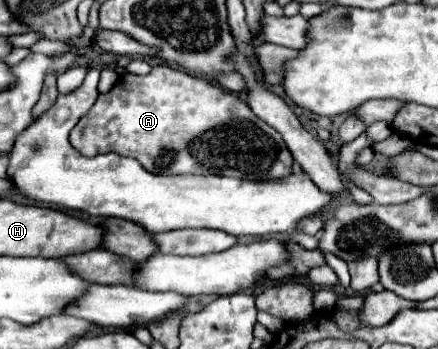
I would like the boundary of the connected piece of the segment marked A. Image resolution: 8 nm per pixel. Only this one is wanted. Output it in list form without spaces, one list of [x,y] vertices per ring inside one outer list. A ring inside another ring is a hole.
[[[156,65],[150,75],[138,77],[126,73],[112,91],[102,93],[88,115],[84,115],[70,131],[70,143],[84,157],[98,153],[118,153],[134,157],[150,173],[160,175],[226,175],[238,179],[280,179],[292,173],[292,155],[276,129],[268,127],[252,109],[230,91],[220,89],[216,83],[194,77],[168,65]]]

